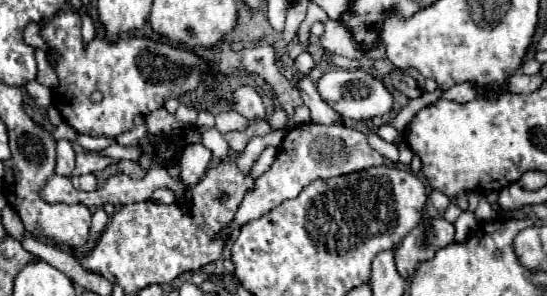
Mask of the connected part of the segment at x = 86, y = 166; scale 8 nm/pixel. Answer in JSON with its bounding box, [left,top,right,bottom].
[73,151,115,177]

